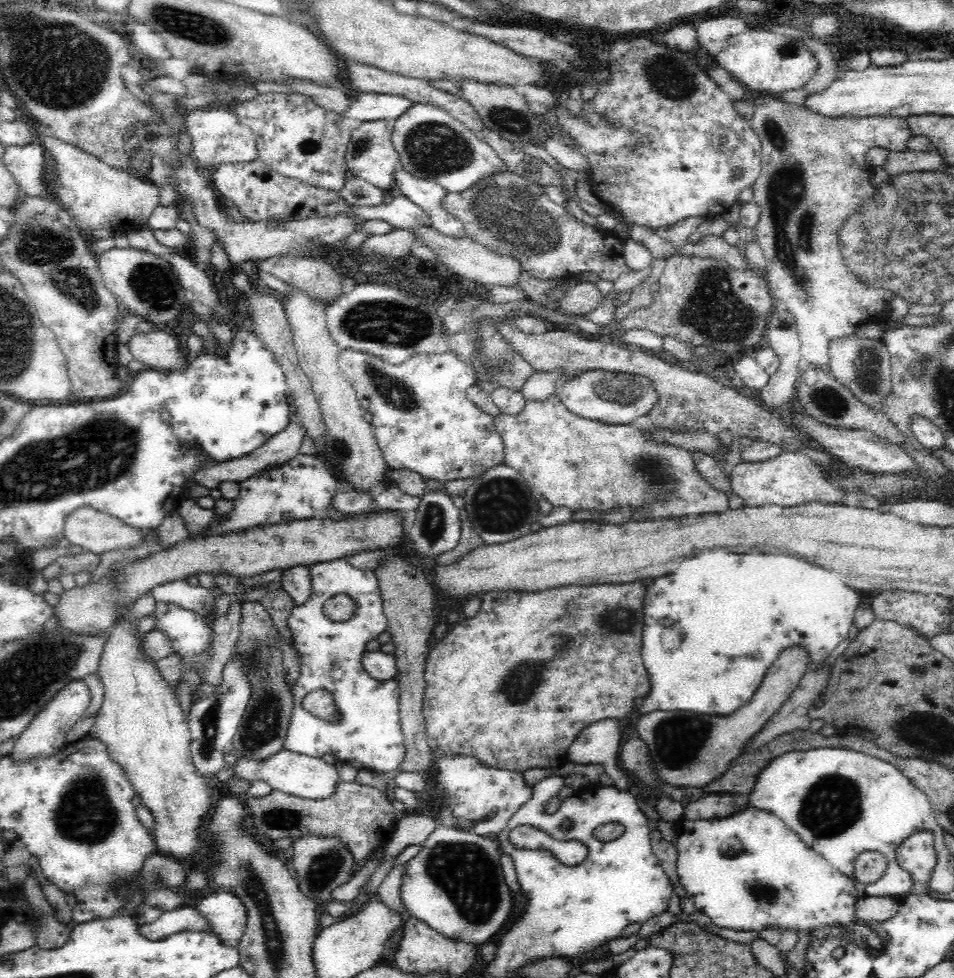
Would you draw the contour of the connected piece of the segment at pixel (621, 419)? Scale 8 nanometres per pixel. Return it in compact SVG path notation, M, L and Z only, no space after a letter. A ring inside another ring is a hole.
M588 371L568 380L560 388L555 386L554 390L554 396L572 413L605 424L631 424L638 416L648 415L659 403L654 383L648 377L632 373Z

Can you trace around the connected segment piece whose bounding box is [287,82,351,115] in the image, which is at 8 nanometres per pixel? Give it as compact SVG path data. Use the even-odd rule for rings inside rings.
M290 82L287 85L296 93L308 96L316 105L336 114L342 115L342 112L351 104L349 92L340 87L324 87L323 84L308 82Z

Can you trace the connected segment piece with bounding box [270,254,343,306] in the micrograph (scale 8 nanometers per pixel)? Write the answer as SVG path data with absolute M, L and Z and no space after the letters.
M278 256L280 266L272 266L270 274L276 278L303 290L310 298L331 304L342 295L342 277L326 260L307 256Z

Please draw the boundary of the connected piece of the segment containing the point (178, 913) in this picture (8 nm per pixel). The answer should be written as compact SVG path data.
M188 905L174 911L162 912L158 920L152 924L139 925L139 932L150 941L160 941L172 937L172 934L191 930L192 932L206 932L213 935L210 923L194 907Z

